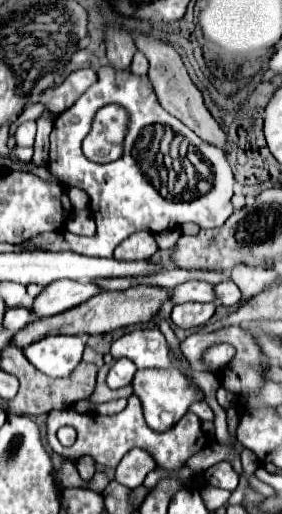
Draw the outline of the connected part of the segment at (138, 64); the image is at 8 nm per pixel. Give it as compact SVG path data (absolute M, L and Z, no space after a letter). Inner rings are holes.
M135 52L133 64L131 64L131 74L135 74L135 76L147 76L147 70L149 70L147 58L141 52Z

